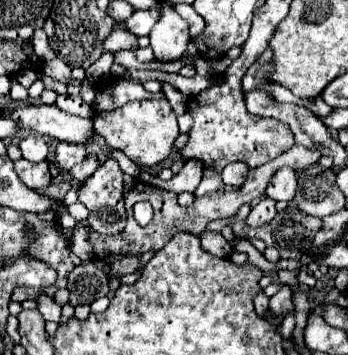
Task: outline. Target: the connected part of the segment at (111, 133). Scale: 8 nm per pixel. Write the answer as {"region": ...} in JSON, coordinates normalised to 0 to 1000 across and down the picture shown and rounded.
{"region":[[[420,279],[385,285],[328,313],[287,313],[270,324],[270,369],[305,392],[328,420],[356,425],[397,470],[443,470],[489,442],[500,397],[511,386],[511,341],[477,279]]]}

